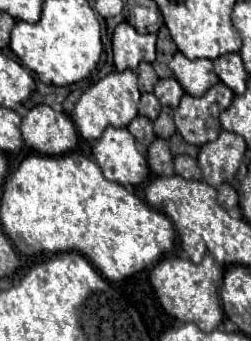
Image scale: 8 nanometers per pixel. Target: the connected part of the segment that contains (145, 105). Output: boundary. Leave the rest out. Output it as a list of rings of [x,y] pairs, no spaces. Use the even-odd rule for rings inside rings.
[[[142,92],[142,98],[138,102],[138,114],[154,120],[160,114],[160,102],[158,102],[158,98],[154,94]]]

